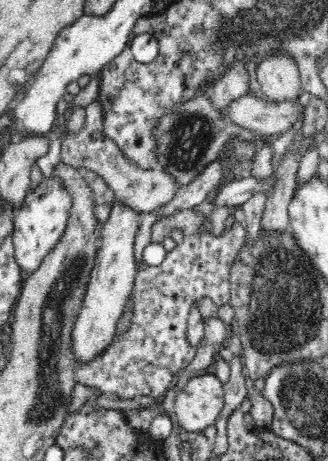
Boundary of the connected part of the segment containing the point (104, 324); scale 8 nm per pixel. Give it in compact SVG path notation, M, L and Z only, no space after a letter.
M114 199L111 213L106 222L100 225L100 243L95 253L95 265L91 269L87 291L75 325L72 329L71 349L74 353L74 367L77 363L93 361L111 345L115 336L116 325L125 310L125 303L134 288L137 275L133 242L139 227L139 215L134 209Z

